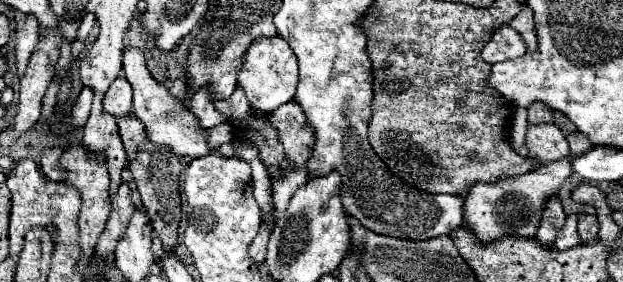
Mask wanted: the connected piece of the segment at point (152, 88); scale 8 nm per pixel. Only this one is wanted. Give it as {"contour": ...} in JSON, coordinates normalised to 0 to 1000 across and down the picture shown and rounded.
{"contour":[[[199,167],[196,252],[199,252],[199,273],[209,287],[209,301],[215,316],[215,379],[212,379],[215,408],[234,443],[234,472],[238,472],[238,493],[244,507],[266,514],[283,550],[302,550],[308,564],[343,543],[343,528],[337,528],[331,514],[334,465],[321,457],[315,443],[315,415],[302,394],[302,379],[295,365],[289,365],[286,351],[279,351],[273,337],[273,323],[241,266],[241,252],[234,238],[234,216],[231,216],[231,188],[225,174]]]}

